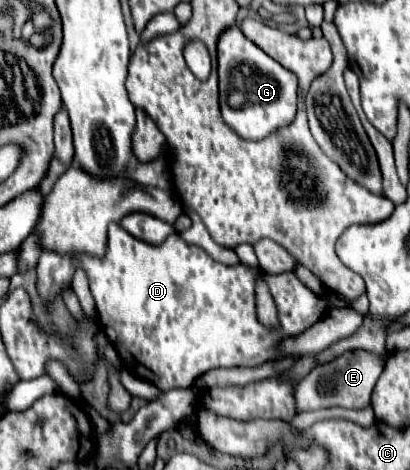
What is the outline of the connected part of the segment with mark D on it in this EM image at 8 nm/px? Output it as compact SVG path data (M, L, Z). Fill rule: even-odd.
M110 224L104 258L78 254L78 264L88 276L90 292L96 302L98 322L104 326L106 338L116 348L122 366L136 370L136 374L140 374L138 378L148 380L162 392L172 388L190 388L198 376L214 368L256 368L264 362L282 360L284 354L278 352L278 344L284 338L294 338L306 332L328 312L326 302L312 294L294 272L270 276L260 268L248 268L244 264L218 264L200 246L184 242L176 232L170 234L162 244L154 246L130 236L120 224ZM256 278L266 278L270 294L276 298L280 322L278 328L260 324L256 316Z

